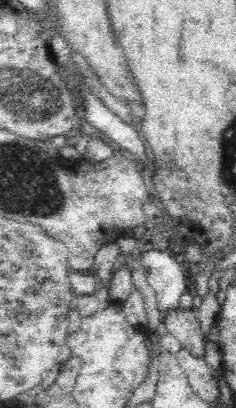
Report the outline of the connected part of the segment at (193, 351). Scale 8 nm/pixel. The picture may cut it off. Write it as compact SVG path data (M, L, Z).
M174 308L162 316L162 331L169 332L181 348L196 358L204 359L205 347L199 329L197 315L193 310Z

